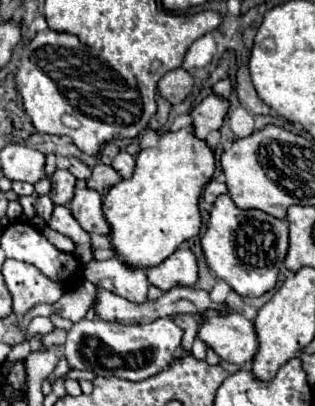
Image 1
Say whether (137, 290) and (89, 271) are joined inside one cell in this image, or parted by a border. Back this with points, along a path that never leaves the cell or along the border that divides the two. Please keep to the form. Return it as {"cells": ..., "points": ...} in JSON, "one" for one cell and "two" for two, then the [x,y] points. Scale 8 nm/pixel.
{"cells":"one","points":[[111,269]]}

